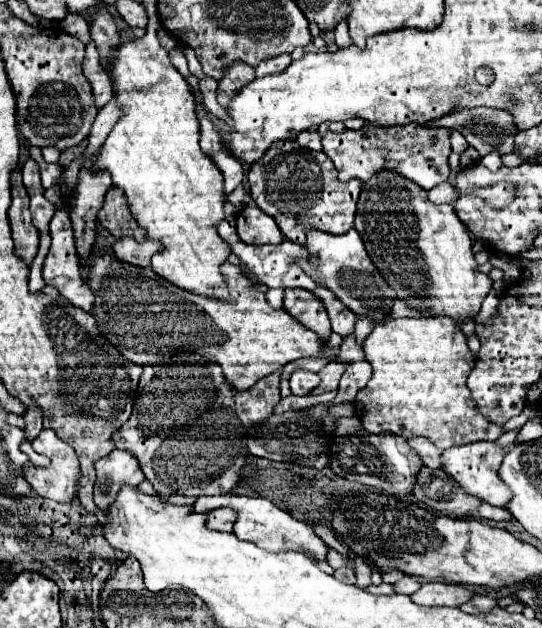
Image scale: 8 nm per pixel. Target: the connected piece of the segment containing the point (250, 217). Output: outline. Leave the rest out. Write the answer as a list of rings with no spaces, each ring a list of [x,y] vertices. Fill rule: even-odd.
[[[247,205],[237,217],[237,233],[243,243],[251,245],[277,245],[283,235],[273,217],[265,215],[257,205]]]

